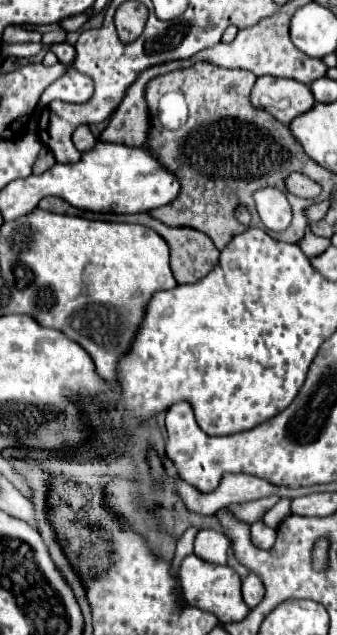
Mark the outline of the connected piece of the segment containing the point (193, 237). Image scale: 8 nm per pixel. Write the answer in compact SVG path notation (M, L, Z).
M147 213L121 215L121 221L125 221L125 223L141 223L145 227L157 231L167 241L167 245L171 249L171 271L173 271L173 277L175 277L177 283L195 283L195 281L203 279L219 261L219 251L213 245L213 241L205 233L201 233L197 229L191 229L191 227L177 227L177 229L173 229L173 227L167 227L161 221L153 219Z

